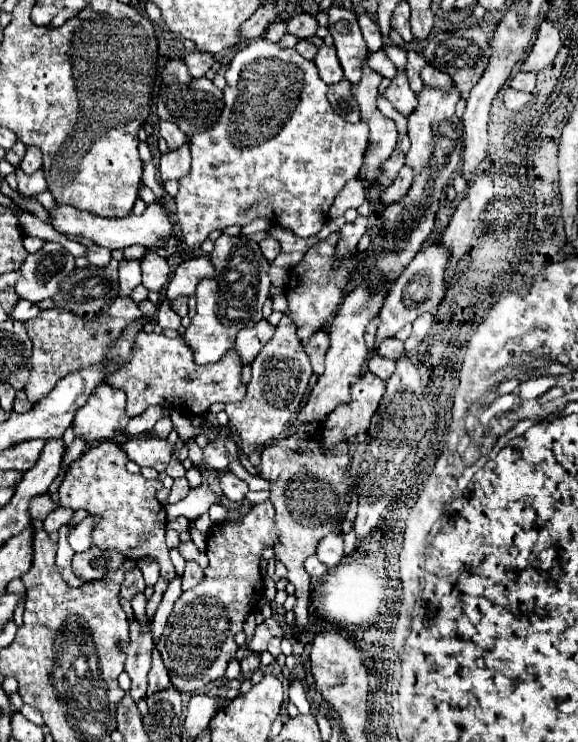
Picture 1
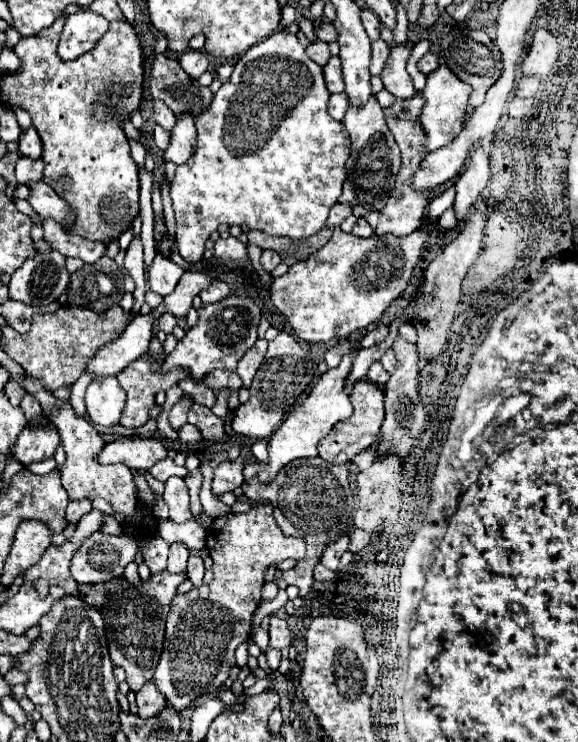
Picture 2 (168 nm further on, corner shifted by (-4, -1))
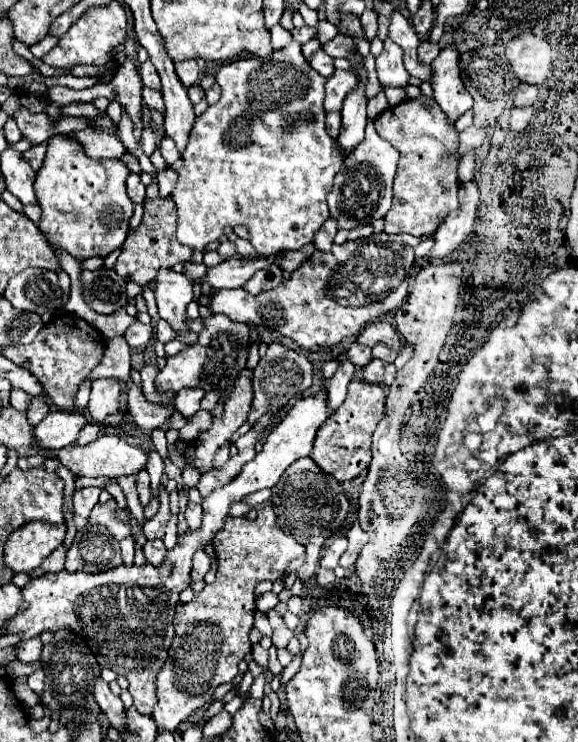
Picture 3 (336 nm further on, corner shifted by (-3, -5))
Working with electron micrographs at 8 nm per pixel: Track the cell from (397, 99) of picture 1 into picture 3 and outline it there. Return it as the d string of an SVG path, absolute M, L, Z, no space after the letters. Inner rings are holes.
M385 38L383 52L377 56L377 76L383 86L407 86L409 72L403 66L403 50L391 38Z

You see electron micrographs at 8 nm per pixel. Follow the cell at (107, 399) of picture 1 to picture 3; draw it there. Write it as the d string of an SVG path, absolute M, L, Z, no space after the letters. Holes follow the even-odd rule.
M101 378L91 384L91 398L89 398L89 414L93 422L103 422L105 416L115 414L119 410L119 394L121 384L115 378Z

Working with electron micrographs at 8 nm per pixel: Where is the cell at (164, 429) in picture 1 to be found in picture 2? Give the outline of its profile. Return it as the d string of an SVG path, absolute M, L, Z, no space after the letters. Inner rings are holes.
M184 396L178 404L174 404L174 408L170 410L170 414L168 414L168 420L170 420L170 426L174 428L174 430L180 430L184 424L186 424L186 412L188 412L188 408L192 406L192 400L190 400L190 396Z

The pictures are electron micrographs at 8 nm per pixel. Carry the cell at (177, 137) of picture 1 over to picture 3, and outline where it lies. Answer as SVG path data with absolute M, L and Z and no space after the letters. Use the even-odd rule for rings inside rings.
M143 88L143 102L153 108L153 110L159 110L161 114L165 112L165 104L163 104L163 96L161 96L161 90L155 90L155 88Z

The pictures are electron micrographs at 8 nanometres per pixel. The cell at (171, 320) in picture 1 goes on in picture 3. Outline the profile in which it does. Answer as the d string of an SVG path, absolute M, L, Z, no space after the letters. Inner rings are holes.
M161 320L161 322L159 322L159 326L157 326L157 340L159 340L159 342L163 342L163 344L167 344L167 342L171 342L173 338L175 338L173 328L171 328L165 320Z

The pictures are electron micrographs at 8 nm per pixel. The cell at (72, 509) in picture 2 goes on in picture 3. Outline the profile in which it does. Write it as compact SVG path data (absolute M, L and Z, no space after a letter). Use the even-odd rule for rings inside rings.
M93 486L77 488L75 494L73 494L73 508L75 508L75 514L79 514L79 516L83 516L83 518L89 518L89 512L91 512L93 506L97 504L101 490L103 490L101 486L99 486L99 488L93 488Z

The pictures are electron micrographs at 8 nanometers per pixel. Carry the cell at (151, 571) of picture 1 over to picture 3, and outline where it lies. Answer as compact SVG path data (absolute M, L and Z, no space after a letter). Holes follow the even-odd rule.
M147 540L145 546L143 546L143 554L145 554L145 558L147 558L149 564L159 566L165 560L167 548L163 546L163 540Z

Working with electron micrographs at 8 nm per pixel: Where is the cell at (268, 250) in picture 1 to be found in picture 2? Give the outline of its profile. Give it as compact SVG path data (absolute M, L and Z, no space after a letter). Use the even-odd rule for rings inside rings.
M262 250L260 262L262 262L262 266L264 266L266 272L272 272L272 270L280 264L280 256L278 256L278 252L274 252L274 250Z

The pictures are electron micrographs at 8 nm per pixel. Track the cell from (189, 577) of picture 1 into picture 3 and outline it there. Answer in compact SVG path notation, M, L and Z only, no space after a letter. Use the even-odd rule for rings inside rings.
M199 550L199 552L193 556L193 570L191 570L193 582L203 580L203 576L209 572L209 566L211 566L211 558L209 558L203 550Z

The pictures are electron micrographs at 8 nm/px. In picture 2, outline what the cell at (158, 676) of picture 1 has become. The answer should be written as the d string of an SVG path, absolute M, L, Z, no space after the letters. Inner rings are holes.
M150 680L150 684L144 684L144 688L136 694L136 702L138 702L138 716L142 718L150 718L166 706L166 700L154 686L154 680Z

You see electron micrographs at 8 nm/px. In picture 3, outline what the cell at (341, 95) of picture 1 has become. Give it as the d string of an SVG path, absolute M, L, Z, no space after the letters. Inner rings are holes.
M339 112L327 114L327 134L331 138L337 138L339 136L339 128L341 128L341 114Z

